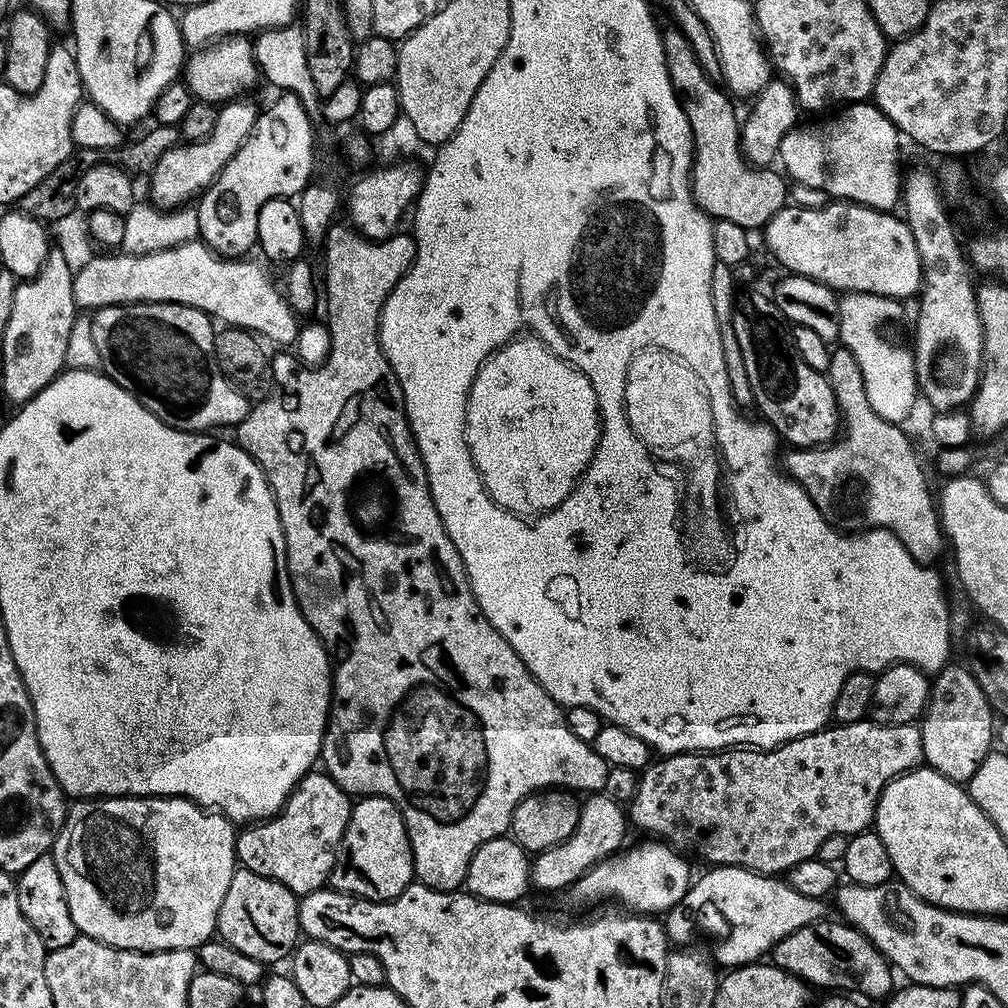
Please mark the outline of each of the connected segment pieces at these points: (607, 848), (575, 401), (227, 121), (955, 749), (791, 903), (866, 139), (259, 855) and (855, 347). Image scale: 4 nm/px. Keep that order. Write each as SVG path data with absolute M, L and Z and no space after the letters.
M589 795L581 803L578 826L574 826L574 834L570 834L566 842L547 848L544 852L537 852L531 857L530 884L533 889L541 888L544 892L560 892L563 888L571 889L576 881L581 880L595 864L602 863L625 847L624 835L630 832L630 821L622 804L620 808L618 801L604 795Z
M520 334L508 341L493 352L484 365L478 370L474 382L468 391L468 405L466 406L466 426L464 427L468 449L472 455L474 466L480 475L480 481L490 494L490 498L499 508L504 508L508 512L514 512L521 518L535 518L543 513L557 508L563 500L572 493L576 483L583 472L592 461L596 452L597 442L600 440L600 411L597 406L597 395L594 394L593 384L584 374L566 363L558 354L554 354L550 349L531 334Z
M248 98L227 101L216 113L214 130L210 132L210 138L200 140L196 144L181 142L176 147L166 150L162 158L159 158L146 180L149 196L147 199L155 207L165 210L179 208L195 201L224 169L226 162L230 162L234 154L238 154L242 142L246 142L250 130L254 130L257 115L258 108L255 108Z
M945 664L930 684L928 707L919 721L924 764L947 780L967 782L994 748L993 701L978 686L971 667Z
M712 866L707 869L705 876L700 876L691 881L688 892L667 913L666 931L673 941L688 942L695 934L696 928L704 931L706 939L712 943L710 955L721 969L741 968L744 964L755 964L761 958L767 957L782 938L794 934L807 924L816 920L825 919L826 906L824 900L806 898L806 894L798 894L783 879L776 876L763 876L761 872L751 872L745 868L730 868L727 866Z
M875 103L850 104L841 112L841 116L832 116L821 124L788 131L778 157L779 163L784 163L783 171L792 175L796 184L821 188L829 198L892 212L902 200L901 137Z
M323 770L307 772L297 782L279 812L255 826L244 826L236 837L239 867L254 870L271 880L282 882L297 898L329 883L336 853L350 822L353 797L343 792Z
M849 292L839 297L840 339L839 343L854 354L858 370L862 370L862 382L866 382L866 398L874 406L874 414L886 418L886 422L903 425L918 400L916 382L916 357L900 344L884 337L884 324L896 320L904 312L905 305L889 296Z

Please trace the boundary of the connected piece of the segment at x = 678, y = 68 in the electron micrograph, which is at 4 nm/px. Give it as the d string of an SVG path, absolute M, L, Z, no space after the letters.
M675 26L665 27L660 34L662 50L666 54L666 70L670 74L670 82L674 86L677 98L680 99L682 110L686 114L686 122L690 122L692 131L692 151L694 163L692 165L692 199L696 205L713 221L725 220L738 222L738 226L749 230L763 229L764 225L778 214L778 210L786 207L790 200L789 185L784 185L785 177L779 171L771 172L768 166L753 166L748 163L740 150L741 117L736 117L733 97L698 62L698 54L694 54L694 46L686 42L686 34L682 34Z

